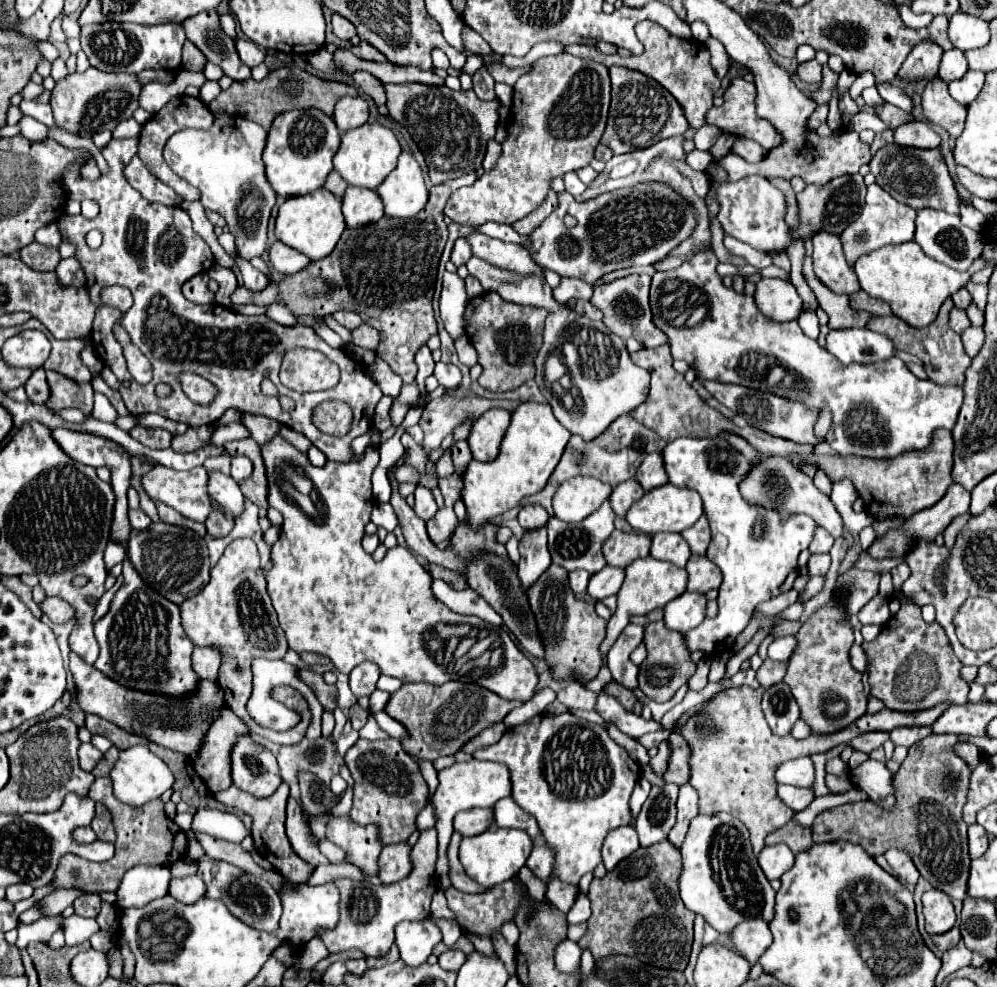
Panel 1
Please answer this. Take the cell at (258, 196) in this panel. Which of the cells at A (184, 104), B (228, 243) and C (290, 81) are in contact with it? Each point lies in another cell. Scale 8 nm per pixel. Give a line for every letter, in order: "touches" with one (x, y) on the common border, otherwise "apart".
A: touches (170, 166)
B: touches (234, 242)
C: touches (241, 115)

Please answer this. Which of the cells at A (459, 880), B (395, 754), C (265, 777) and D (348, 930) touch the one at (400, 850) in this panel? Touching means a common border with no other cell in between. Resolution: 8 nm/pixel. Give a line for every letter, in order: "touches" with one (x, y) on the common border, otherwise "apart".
A: apart
B: touches (395, 843)
C: apart
D: touches (408, 874)

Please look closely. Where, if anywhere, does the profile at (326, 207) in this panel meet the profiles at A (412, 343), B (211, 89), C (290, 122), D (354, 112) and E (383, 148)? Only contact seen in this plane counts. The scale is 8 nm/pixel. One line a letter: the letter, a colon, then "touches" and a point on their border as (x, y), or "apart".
A: touches (333, 249)
B: apart
C: touches (305, 194)
D: apart
E: apart

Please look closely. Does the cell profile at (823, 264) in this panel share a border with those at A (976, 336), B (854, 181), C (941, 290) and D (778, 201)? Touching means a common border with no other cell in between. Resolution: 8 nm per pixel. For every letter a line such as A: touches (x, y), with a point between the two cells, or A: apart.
A: apart
B: touches (825, 232)
C: touches (856, 275)
D: apart

